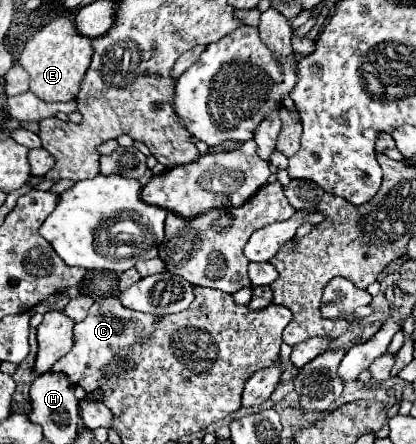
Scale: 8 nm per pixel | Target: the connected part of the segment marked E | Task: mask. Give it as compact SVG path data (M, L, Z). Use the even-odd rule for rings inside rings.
M58 16L26 42L20 54L20 64L30 74L30 90L40 100L68 102L74 100L76 94L80 92L82 78L90 68L90 58L92 40L88 36L82 36L68 16Z

